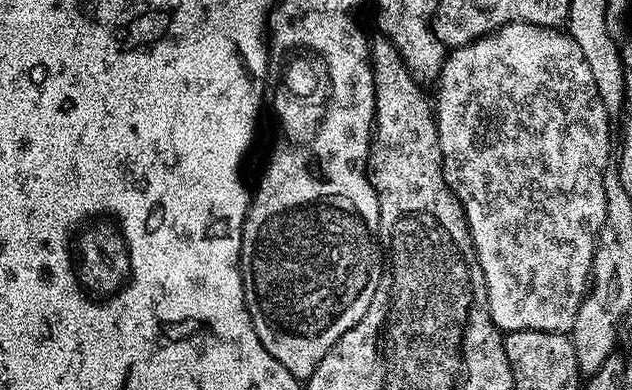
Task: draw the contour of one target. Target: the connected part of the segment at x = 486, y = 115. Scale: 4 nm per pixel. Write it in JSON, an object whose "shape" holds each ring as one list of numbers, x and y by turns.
{"shape":[[509,22,509,23,508,23,508,24,507,24,507,25,506,25,506,26,501,26,501,28,500,28,500,29,498,29,498,30,496,30,496,31,494,31,494,33,493,33,493,34,487,34,487,35,486,35,486,36,485,36,485,37,480,37,480,38,475,38,475,40,474,40,474,41,473,41,473,42,470,42,470,43,468,43,468,44,467,44,467,45,466,45,466,46,459,46,459,47,457,47,457,49,455,49,455,50,454,50,454,51,453,51,453,52,450,52,450,53,447,53,447,55,446,55,446,62,445,62,445,63,444,63,444,65,442,65,442,70,441,70,441,71,440,71,440,73,439,73,439,74,438,74,438,76,437,76,437,79,436,79,436,87,437,87,437,86,438,86,438,95,436,95,436,96,435,96,435,95,433,95,433,98,432,98,432,109,433,109,433,112,434,112,434,120,435,120,435,122,437,122,437,124,438,124,438,139,439,139,439,140,440,140,440,152,441,152,441,153,442,153,442,175,443,175,443,176,444,176,444,180,445,180,445,181,446,181,446,183,447,183,447,184,448,184,448,188,449,188,449,189,450,189,450,191,452,191,452,193,453,193,453,194,454,194,454,197,455,197,455,198,457,198,457,199,458,199,458,202,459,202,459,204,460,204,460,205,462,205,462,213,463,213,463,215,464,215,464,217,465,217,465,219,466,219,466,227,467,227,467,228,468,228,468,229,470,229,470,235,471,235,471,236,472,236,472,240,473,240,473,241,474,241,474,256,475,256,475,259,476,259,476,261,477,261,477,262,478,262,478,263,479,263,479,264,480,264,480,268,481,268,481,269,482,269,482,271,483,271,483,272,484,272,484,284,485,284,485,285,486,285,486,303,487,303,487,304,488,304,488,312,489,312,489,313,490,313,490,318,491,318,491,320,493,320,493,322,494,322,494,325,495,325,495,326,497,326,497,327,498,327,498,329,499,329,499,330,501,330,501,331,503,331,503,332,509,332,509,331,512,331,512,330,539,330,539,331,540,331,540,332,544,332,544,333,545,333,545,334,565,334,565,335,569,335,569,334,570,334,570,333,571,333,571,331,573,331,573,329,574,329,574,321,575,321,575,320,576,320,576,312,577,312,577,311,578,311,578,309,579,309,579,308,580,308,580,304,581,304,581,303,582,303,582,300,583,300,583,298,585,298,585,296,586,296,586,291,587,291,587,289,588,289,588,287,589,287,589,284,590,284,590,269,591,269,591,268,592,268,592,264,593,264,593,263,594,263,594,249,595,249,595,248,596,248,596,247,598,247,598,233,600,233,600,232,601,232,601,230,602,230,602,225,603,225,603,224,604,224,604,216,605,216,605,215,606,215,606,193,605,193,605,192,604,192,604,176,605,176,605,175,606,175,606,173,607,173,607,172,608,172,608,167,609,167,609,166,606,166,606,165,608,165,608,164,609,164,609,162,610,162,610,165,611,165,611,162,612,162,612,156,611,156,611,160,610,160,610,122,612,122,612,118,611,118,611,115,609,115,609,114,607,114,607,112,606,112,606,109,605,109,605,108,604,108,604,104,603,104,603,103,602,103,602,101,601,101,601,100,600,100,600,92,596,92,596,84,595,84,595,83,594,83,594,81,592,81,592,72,591,72,591,71,590,71,590,70,589,70,589,68,588,68,588,60,584,60,584,52,580,52,580,44,576,44,576,40,572,40,572,39,571,39,571,38,570,38,570,35,569,35,569,33,566,33,566,32,563,32,563,31,562,31,562,30,561,30,561,29,558,29,558,28,551,28,551,27,548,27,548,26,537,26,537,25,536,25,536,24,528,24,528,23,527,23,527,22]]}

